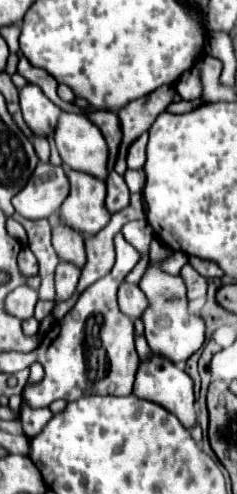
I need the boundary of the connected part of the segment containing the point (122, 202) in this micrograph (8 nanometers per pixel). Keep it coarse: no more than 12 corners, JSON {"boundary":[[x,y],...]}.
{"boundary":[[110,172],[106,208],[114,214],[128,206],[124,178]]}

